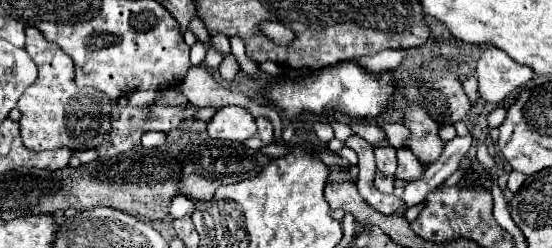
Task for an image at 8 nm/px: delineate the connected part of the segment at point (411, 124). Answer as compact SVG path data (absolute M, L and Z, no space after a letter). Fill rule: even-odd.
M418 104L408 106L404 126L410 130L408 148L416 154L416 158L428 164L438 160L444 148L444 142L438 136L438 124Z

